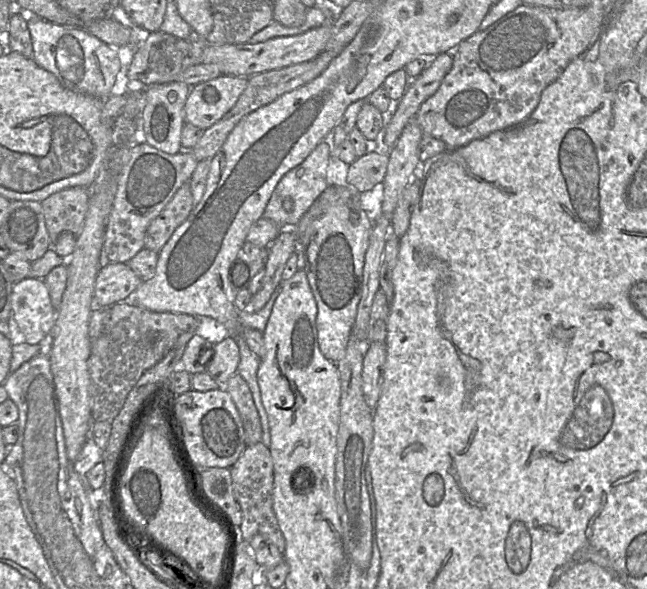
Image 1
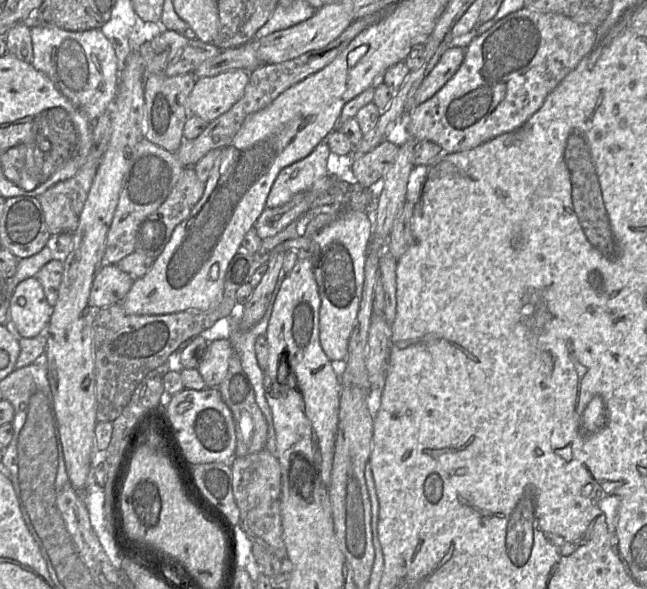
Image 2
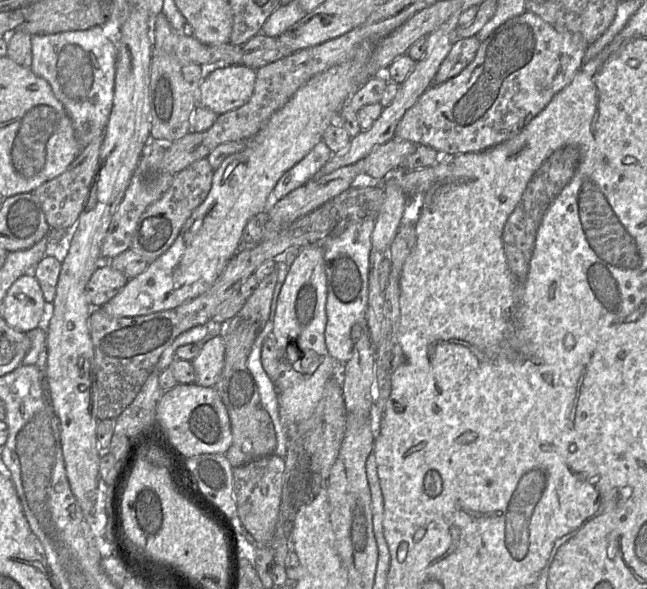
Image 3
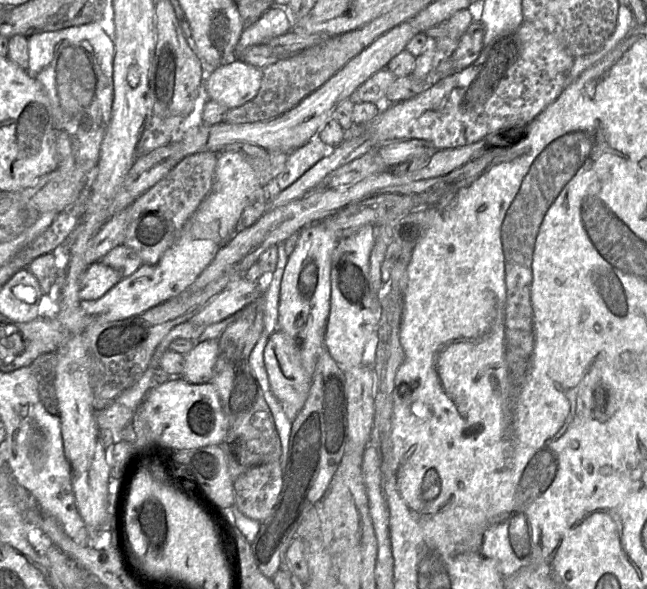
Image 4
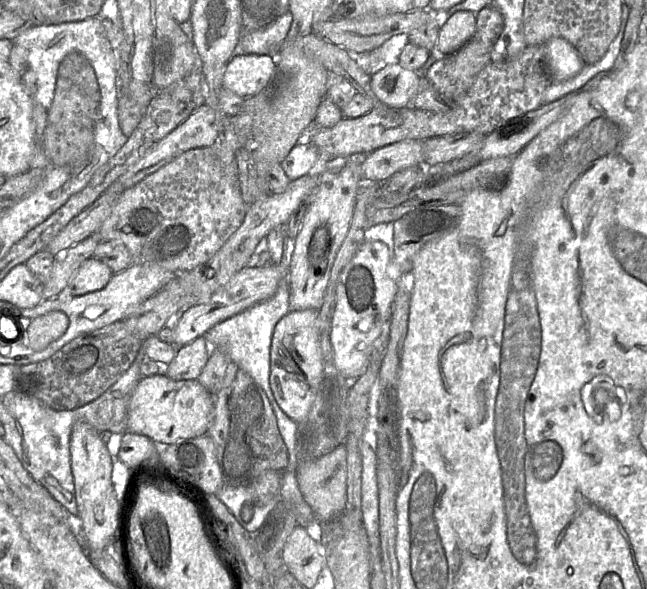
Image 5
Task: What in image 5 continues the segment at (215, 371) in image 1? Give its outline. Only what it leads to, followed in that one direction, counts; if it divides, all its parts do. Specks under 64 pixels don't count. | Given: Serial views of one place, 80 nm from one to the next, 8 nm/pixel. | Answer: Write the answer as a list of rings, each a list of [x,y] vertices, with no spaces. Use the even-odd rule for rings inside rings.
[[[204,337],[195,338],[190,343],[177,347],[165,375],[173,380],[197,380],[208,359],[207,340]]]

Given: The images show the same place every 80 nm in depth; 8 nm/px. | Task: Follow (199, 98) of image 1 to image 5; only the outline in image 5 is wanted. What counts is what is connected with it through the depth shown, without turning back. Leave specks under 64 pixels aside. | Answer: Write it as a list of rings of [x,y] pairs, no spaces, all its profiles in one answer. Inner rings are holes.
[[[234,55],[225,65],[222,87],[247,98],[258,94],[276,74],[272,56]]]

